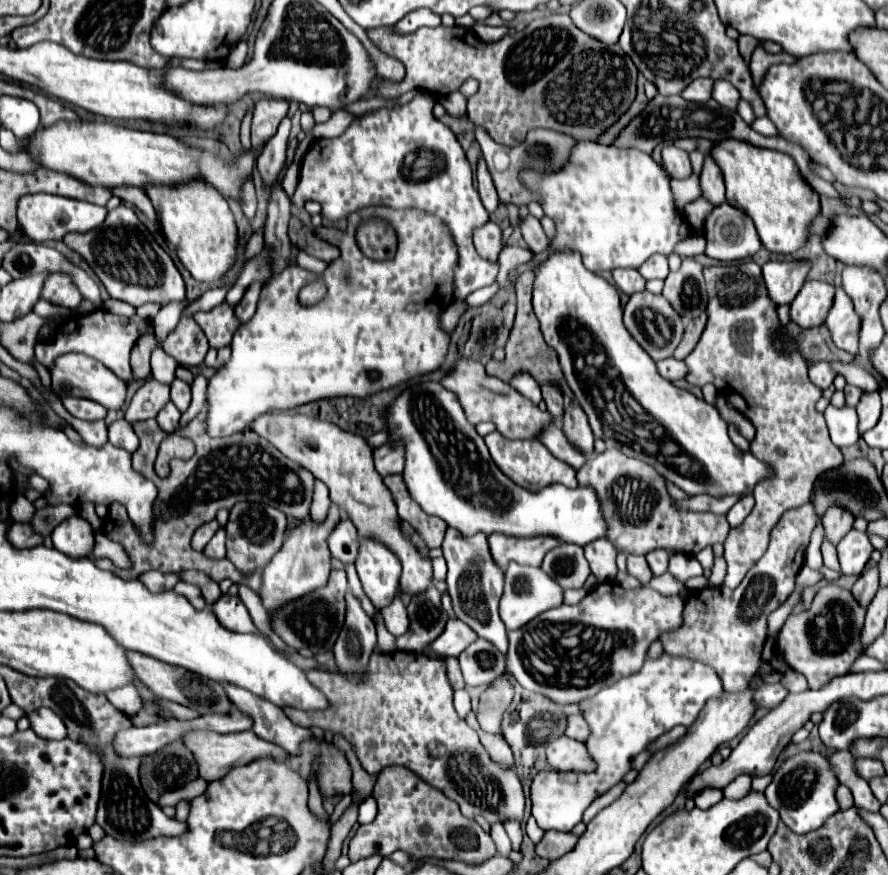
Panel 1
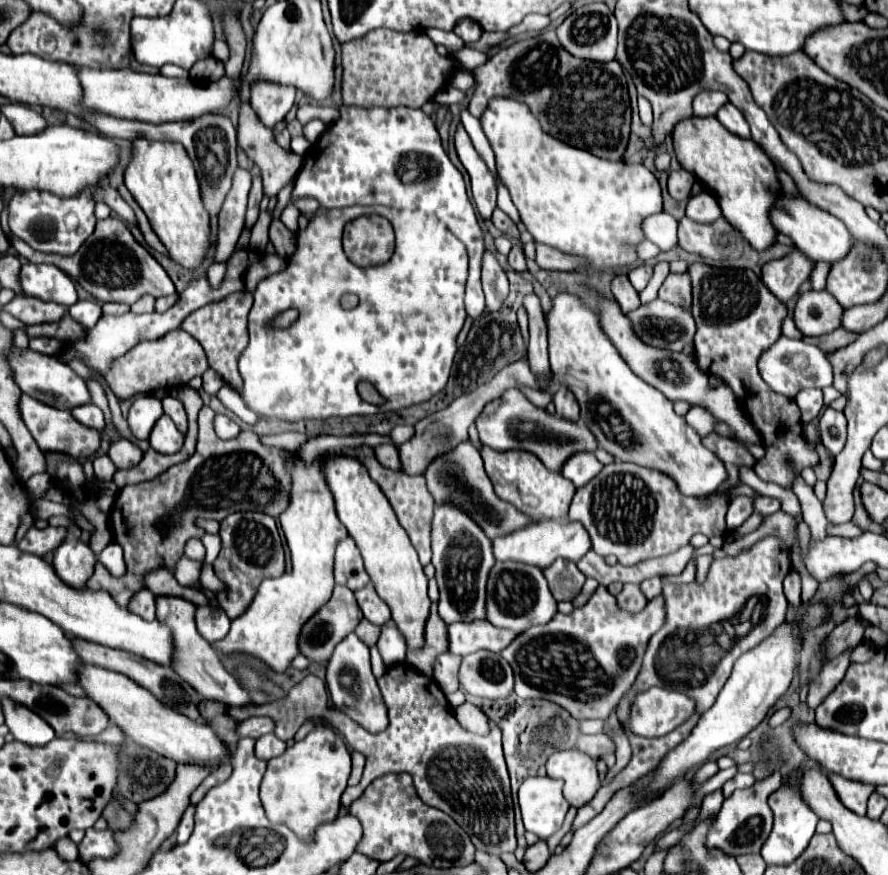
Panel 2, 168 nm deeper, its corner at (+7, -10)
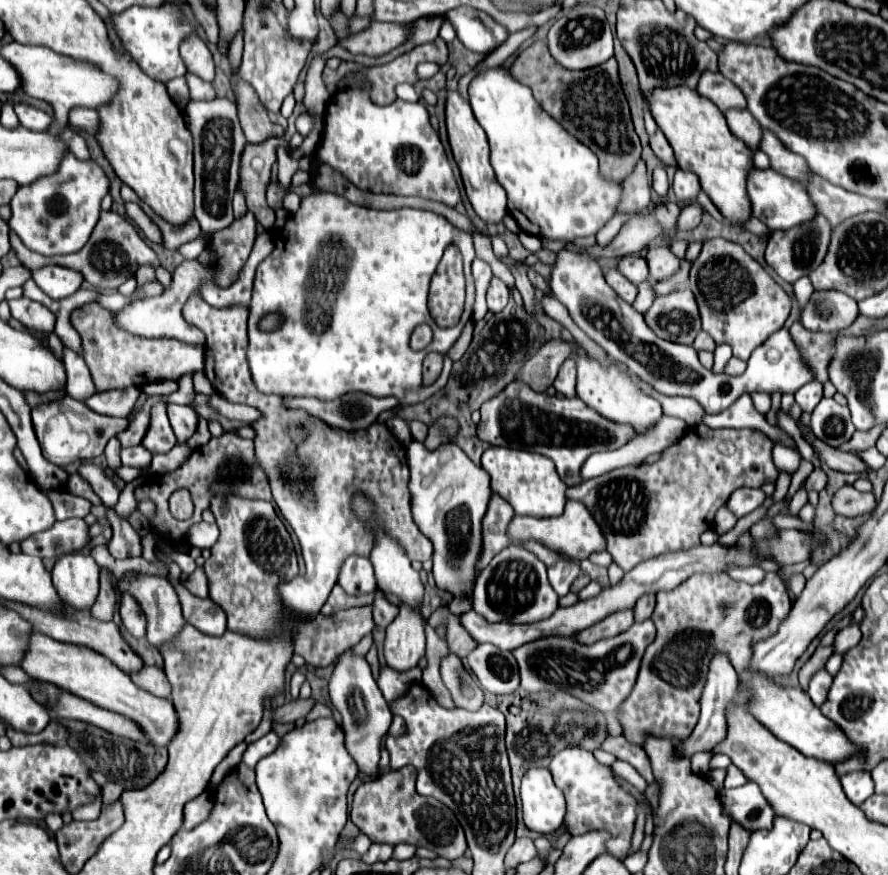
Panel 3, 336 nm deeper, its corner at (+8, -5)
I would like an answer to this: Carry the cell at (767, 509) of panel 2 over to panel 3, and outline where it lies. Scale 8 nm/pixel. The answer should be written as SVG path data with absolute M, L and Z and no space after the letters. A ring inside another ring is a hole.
M815 469L805 481L803 481L803 489L809 493L809 491L821 491L823 487L825 487L825 483L827 483L827 477L825 477L825 473L821 471L821 469Z

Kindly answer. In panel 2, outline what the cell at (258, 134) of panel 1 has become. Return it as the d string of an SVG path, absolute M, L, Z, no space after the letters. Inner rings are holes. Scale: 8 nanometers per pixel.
M254 80L250 86L250 104L266 126L276 126L294 104L296 88L268 80Z

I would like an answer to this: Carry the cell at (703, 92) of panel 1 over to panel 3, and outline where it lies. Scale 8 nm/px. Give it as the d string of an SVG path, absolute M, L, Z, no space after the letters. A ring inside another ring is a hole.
M709 71L703 73L703 77L699 79L697 93L713 101L721 111L727 111L729 107L739 107L739 109L747 107L747 101L741 89L735 87L733 81L729 81L721 73L709 73Z

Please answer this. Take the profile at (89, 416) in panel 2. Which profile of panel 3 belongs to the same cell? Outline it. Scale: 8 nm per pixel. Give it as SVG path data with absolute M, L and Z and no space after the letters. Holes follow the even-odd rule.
M127 387L127 389L115 389L115 391L103 391L89 399L85 399L85 405L101 415L111 417L127 417L135 405L135 399L139 397L139 387Z

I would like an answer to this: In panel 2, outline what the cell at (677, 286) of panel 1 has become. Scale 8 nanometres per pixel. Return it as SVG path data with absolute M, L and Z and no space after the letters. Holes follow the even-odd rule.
M668 274L662 288L660 288L660 298L666 302L672 302L676 306L690 308L692 294L690 294L690 276L688 274Z

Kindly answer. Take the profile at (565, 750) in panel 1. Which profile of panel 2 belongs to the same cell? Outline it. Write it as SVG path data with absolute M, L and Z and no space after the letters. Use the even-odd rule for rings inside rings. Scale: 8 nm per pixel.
M580 750L554 752L546 762L546 772L550 778L564 780L564 798L574 808L588 804L600 788L596 760Z

